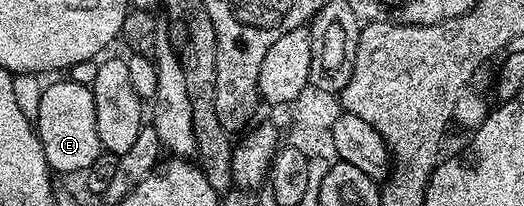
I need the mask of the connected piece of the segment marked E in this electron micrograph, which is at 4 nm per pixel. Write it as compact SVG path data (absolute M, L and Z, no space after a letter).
M62 79L51 84L41 95L35 113L35 128L44 157L52 172L88 172L103 151L94 117L94 99L90 86Z

